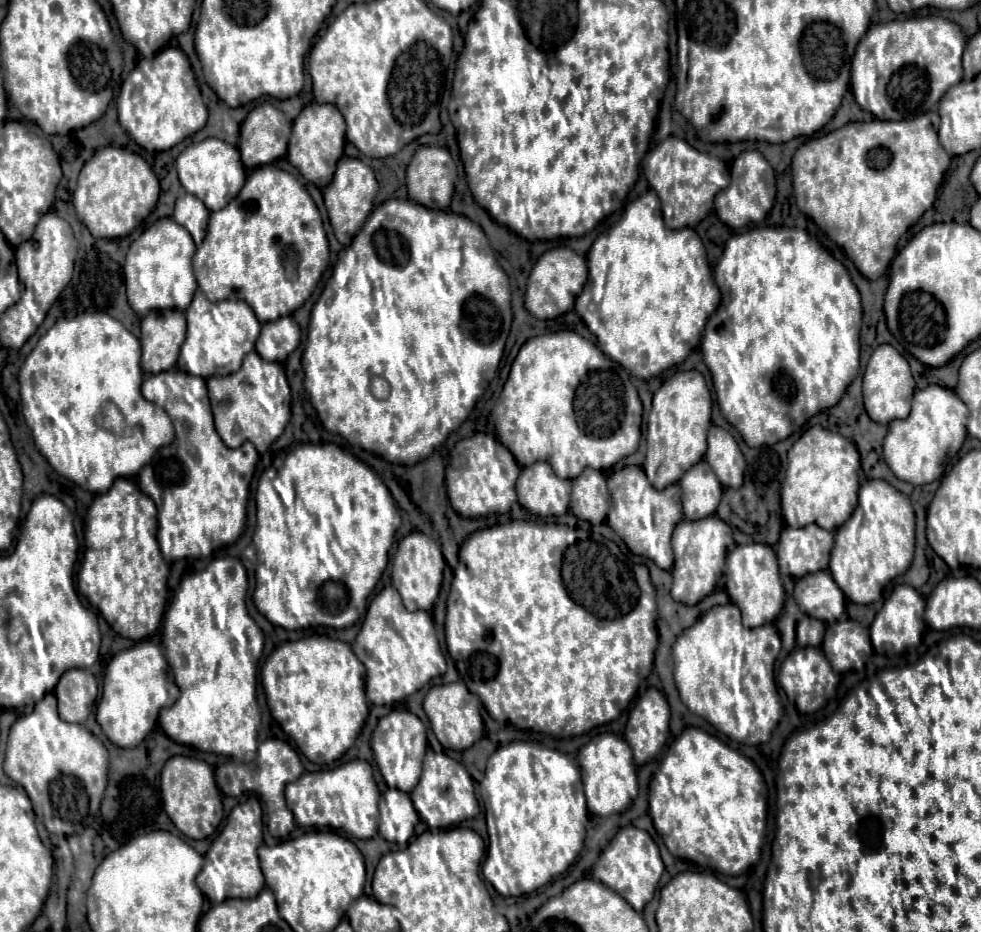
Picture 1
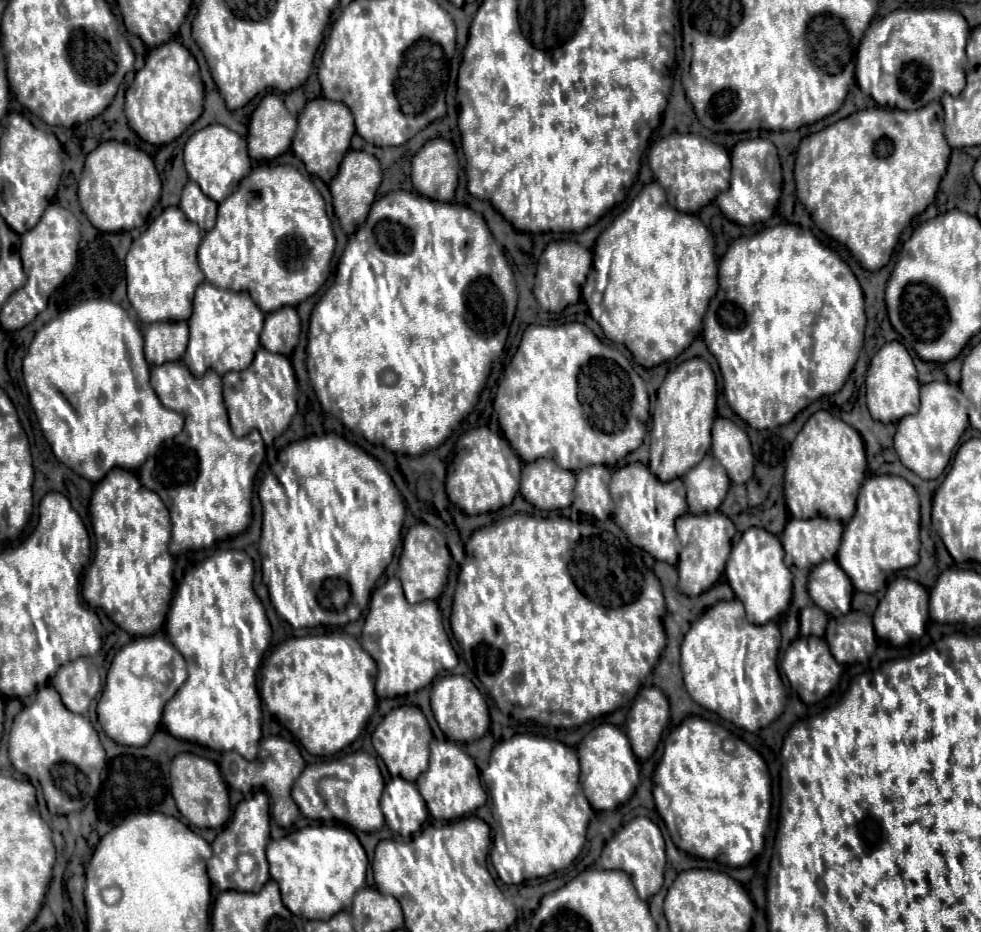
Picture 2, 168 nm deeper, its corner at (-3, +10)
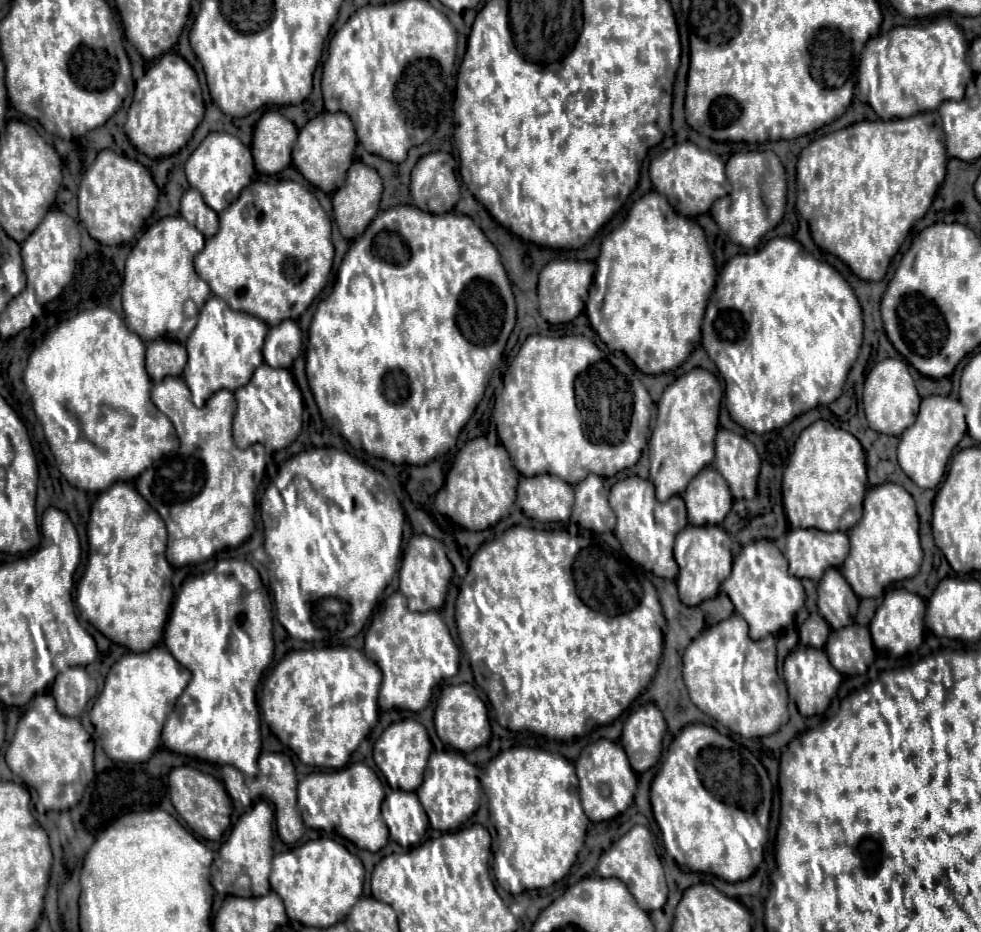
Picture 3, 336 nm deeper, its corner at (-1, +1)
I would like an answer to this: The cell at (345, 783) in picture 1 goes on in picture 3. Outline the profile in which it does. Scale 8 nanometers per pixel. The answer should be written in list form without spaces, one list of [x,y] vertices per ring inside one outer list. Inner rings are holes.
[[[354,763],[338,771],[310,773],[298,782],[297,807],[308,827],[326,833],[336,833],[360,849],[380,851],[388,841],[388,829],[382,821],[380,807],[384,801],[384,787],[378,775],[364,763]]]

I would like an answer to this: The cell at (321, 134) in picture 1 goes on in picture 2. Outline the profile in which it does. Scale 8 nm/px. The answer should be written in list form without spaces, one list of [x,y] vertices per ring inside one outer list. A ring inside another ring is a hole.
[[[320,96],[306,102],[302,114],[298,116],[298,128],[292,140],[292,150],[304,162],[310,174],[320,176],[328,184],[336,176],[338,166],[350,148],[352,134],[354,134],[354,120],[350,108],[344,102],[334,102]]]

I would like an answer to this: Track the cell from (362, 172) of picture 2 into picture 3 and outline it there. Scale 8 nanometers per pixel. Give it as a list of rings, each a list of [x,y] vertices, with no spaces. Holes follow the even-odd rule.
[[[356,161],[350,169],[348,169],[348,177],[346,183],[342,185],[342,189],[338,189],[332,195],[332,203],[334,203],[334,219],[336,225],[342,233],[342,237],[346,239],[354,239],[358,235],[364,233],[364,229],[368,227],[368,223],[374,219],[374,215],[380,209],[380,197],[382,197],[382,179],[378,175],[376,169],[364,165],[362,161]]]

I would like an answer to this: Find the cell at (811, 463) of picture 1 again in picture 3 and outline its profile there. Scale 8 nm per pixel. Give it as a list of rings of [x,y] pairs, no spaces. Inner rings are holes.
[[[818,419],[796,439],[782,477],[783,506],[790,527],[848,531],[862,517],[866,483],[866,455],[860,441],[830,421]]]

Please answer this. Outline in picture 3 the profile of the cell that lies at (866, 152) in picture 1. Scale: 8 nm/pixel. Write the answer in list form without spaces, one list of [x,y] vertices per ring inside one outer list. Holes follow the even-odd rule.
[[[936,111],[918,113],[908,119],[860,121],[828,133],[802,149],[796,177],[796,209],[808,221],[814,243],[842,259],[864,281],[880,281],[888,265],[918,219],[924,217],[946,175],[946,147],[942,121]]]

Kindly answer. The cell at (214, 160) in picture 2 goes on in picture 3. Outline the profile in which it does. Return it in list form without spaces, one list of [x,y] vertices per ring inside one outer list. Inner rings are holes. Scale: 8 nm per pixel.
[[[216,131],[210,133],[198,149],[188,157],[186,161],[186,179],[192,189],[198,189],[206,201],[216,213],[232,205],[244,187],[248,187],[254,179],[254,161],[250,147],[246,147],[238,137],[226,133],[226,131]]]

